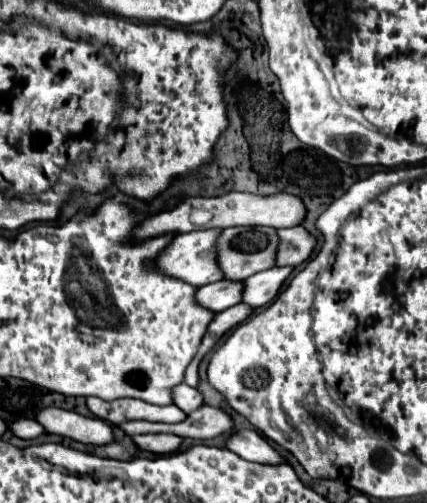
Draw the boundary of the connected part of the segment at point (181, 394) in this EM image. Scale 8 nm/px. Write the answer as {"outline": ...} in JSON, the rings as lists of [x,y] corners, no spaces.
{"outline":[[[180,383],[180,385],[172,387],[172,403],[176,407],[180,407],[184,413],[188,413],[188,411],[194,411],[196,407],[200,407],[204,401],[202,401],[202,395],[194,387]]]}

